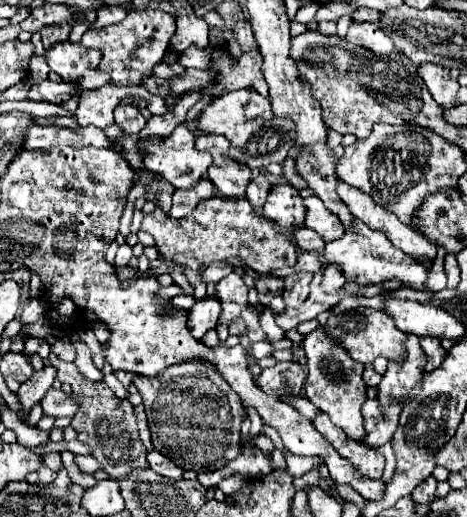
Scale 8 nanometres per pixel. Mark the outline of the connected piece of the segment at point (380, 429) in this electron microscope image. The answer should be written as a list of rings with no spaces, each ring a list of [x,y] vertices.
[[[368,399],[362,405],[362,415],[366,421],[366,437],[364,437],[364,445],[368,447],[380,447],[384,443],[388,443],[396,431],[398,425],[398,415],[400,409],[392,409],[392,413],[388,413],[390,417],[384,417],[384,413],[380,413],[380,407],[376,405],[376,399]]]

